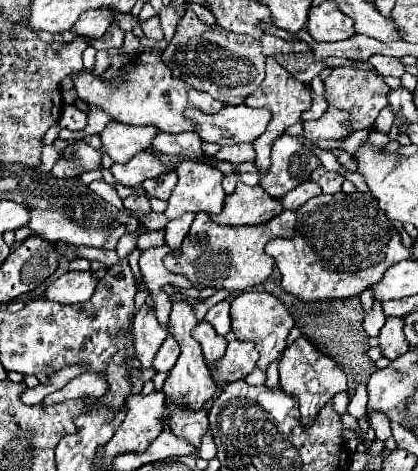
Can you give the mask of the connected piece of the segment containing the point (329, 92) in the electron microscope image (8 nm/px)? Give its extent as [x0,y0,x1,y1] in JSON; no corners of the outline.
[304,68,390,140]

